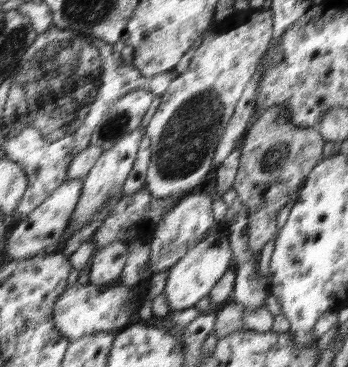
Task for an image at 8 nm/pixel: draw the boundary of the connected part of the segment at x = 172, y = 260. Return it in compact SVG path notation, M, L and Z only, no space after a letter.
M195 191L190 194L170 213L165 219L156 225L152 239L150 240L150 273L154 275L159 271L164 271L172 267L191 247L194 247L208 231L208 228L215 222L212 207L212 198L202 191Z

